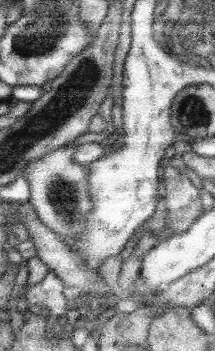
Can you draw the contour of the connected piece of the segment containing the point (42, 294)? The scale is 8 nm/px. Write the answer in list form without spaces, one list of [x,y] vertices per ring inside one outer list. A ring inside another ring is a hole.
[[[49,270],[41,282],[32,287],[27,286],[23,297],[32,310],[42,310],[47,315],[57,315],[66,323],[71,320],[73,314],[63,295],[64,287],[62,279]]]

